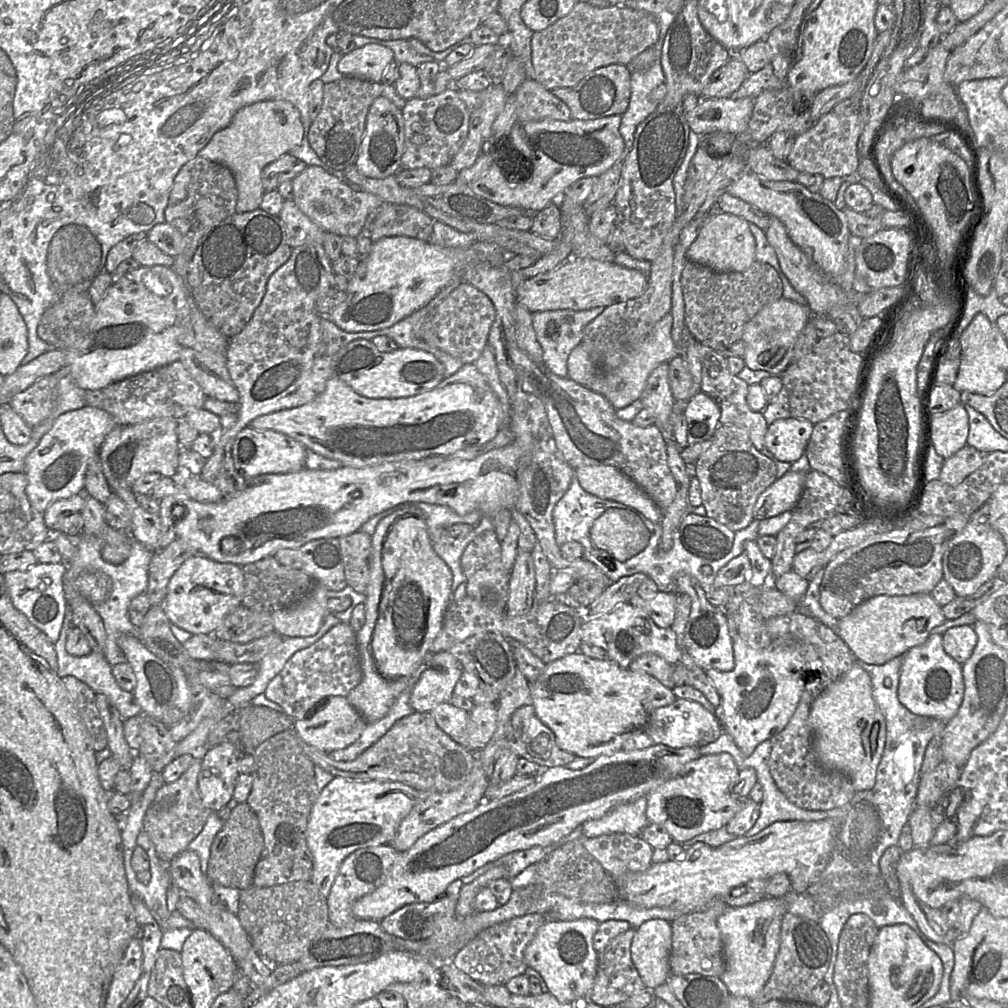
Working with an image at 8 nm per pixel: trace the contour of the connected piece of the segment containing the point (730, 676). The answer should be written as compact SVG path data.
M736 613L727 615L732 638L735 666L731 671L705 670L720 696L723 731L730 734L745 755L775 734L781 732L800 701L806 684L805 661L793 638L777 638L766 649L751 648L738 632Z

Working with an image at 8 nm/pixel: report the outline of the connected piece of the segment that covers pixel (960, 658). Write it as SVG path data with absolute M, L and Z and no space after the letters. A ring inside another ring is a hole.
M970 625L947 629L943 634L943 649L956 662L963 665L972 655L977 635Z

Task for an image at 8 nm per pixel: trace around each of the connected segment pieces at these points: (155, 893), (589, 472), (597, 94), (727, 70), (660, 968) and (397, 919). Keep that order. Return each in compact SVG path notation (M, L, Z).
M145 831L137 837L137 845L148 854L150 861L149 872L151 878L148 883L140 882L130 864L124 864L130 896L143 900L150 909L153 917L163 928L164 923L171 916L168 910L167 892L172 884L167 864L162 862L156 854L155 847Z
M581 466L574 469L574 475L586 492L633 508L653 523L661 522L663 510L629 476L614 466Z
M611 64L591 71L575 86L556 88L551 92L569 107L572 119L594 120L622 115L627 110L630 101L630 75L626 65Z
M729 56L729 59L713 72L699 97L703 99L728 98L749 74L746 65L738 56Z
M650 919L635 929L630 948L631 958L646 988L656 988L671 975L671 947L670 922Z
M461 879L453 881L446 889L445 893L430 903L408 904L389 916L379 921L382 929L393 936L404 940L425 940L436 932L436 922L445 916L456 915L456 905L463 882Z

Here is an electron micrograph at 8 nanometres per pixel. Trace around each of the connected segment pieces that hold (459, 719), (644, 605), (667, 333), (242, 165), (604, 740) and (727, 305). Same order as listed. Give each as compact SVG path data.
M444 702L437 705L431 712L437 725L455 742L468 748L467 724L469 712Z
M658 591L650 599L636 595L628 603L646 610L657 626L667 628L672 625L675 618L677 594Z
M671 313L665 314L644 339L630 348L623 362L612 370L598 369L582 344L578 344L569 355L567 377L605 397L615 410L627 407L640 398L651 372L661 363L669 362L679 355L679 349L671 336L672 325Z
M264 100L238 110L228 126L217 131L197 156L227 167L237 187L236 212L245 213L260 207L265 194L262 171L303 140L303 124L299 110L285 100Z
M579 650L547 664L542 674L529 683L529 689L537 716L553 732L558 746L575 756L592 759L622 750L624 742L632 734L645 730L655 709L676 700L672 689L653 676L623 668L610 658L590 658Z
M686 260L681 274L681 286L685 303L685 326L701 344L720 350L741 340L745 325L764 306L780 299L783 285L777 271L769 264L754 261L747 269L739 272L717 272L713 269Z

